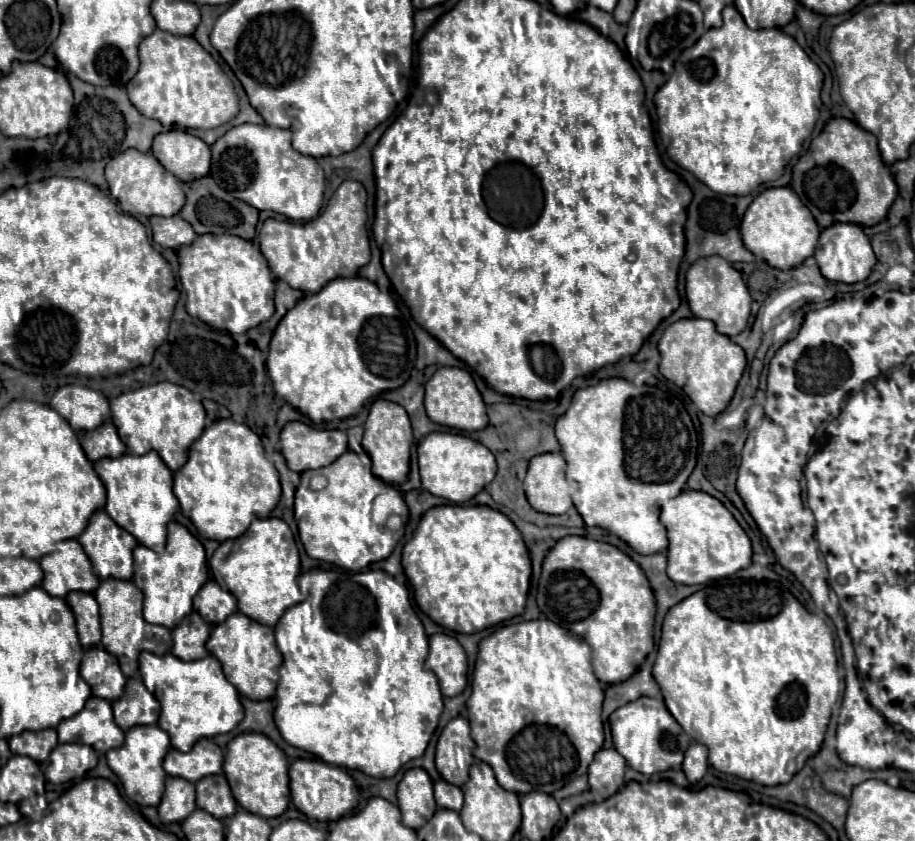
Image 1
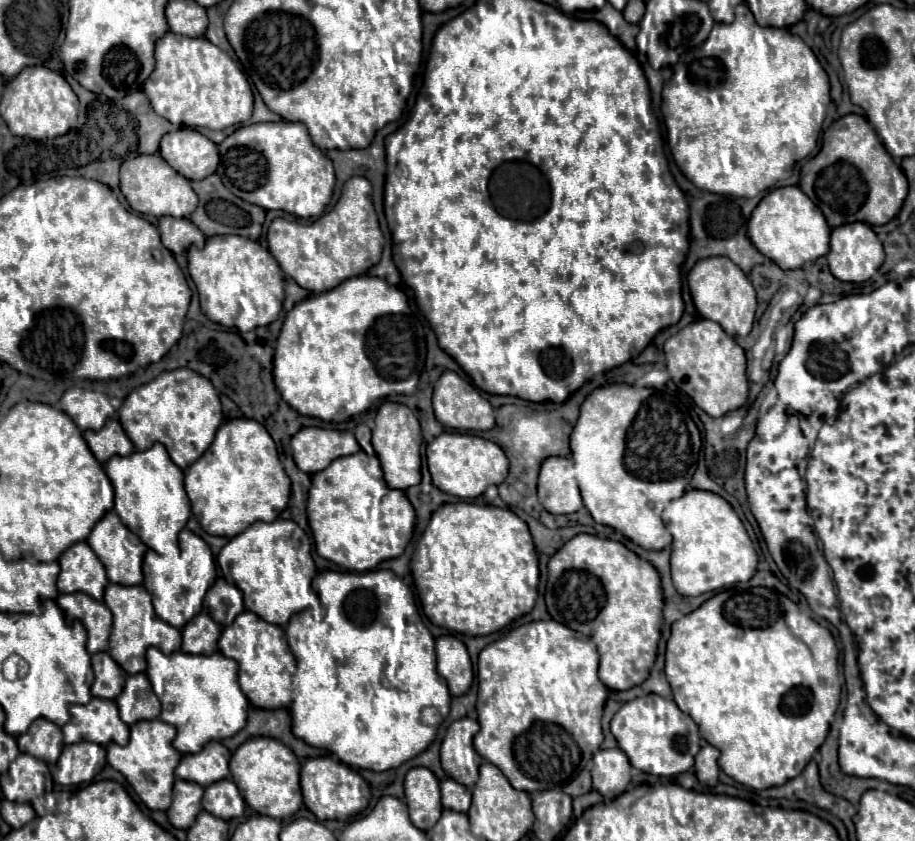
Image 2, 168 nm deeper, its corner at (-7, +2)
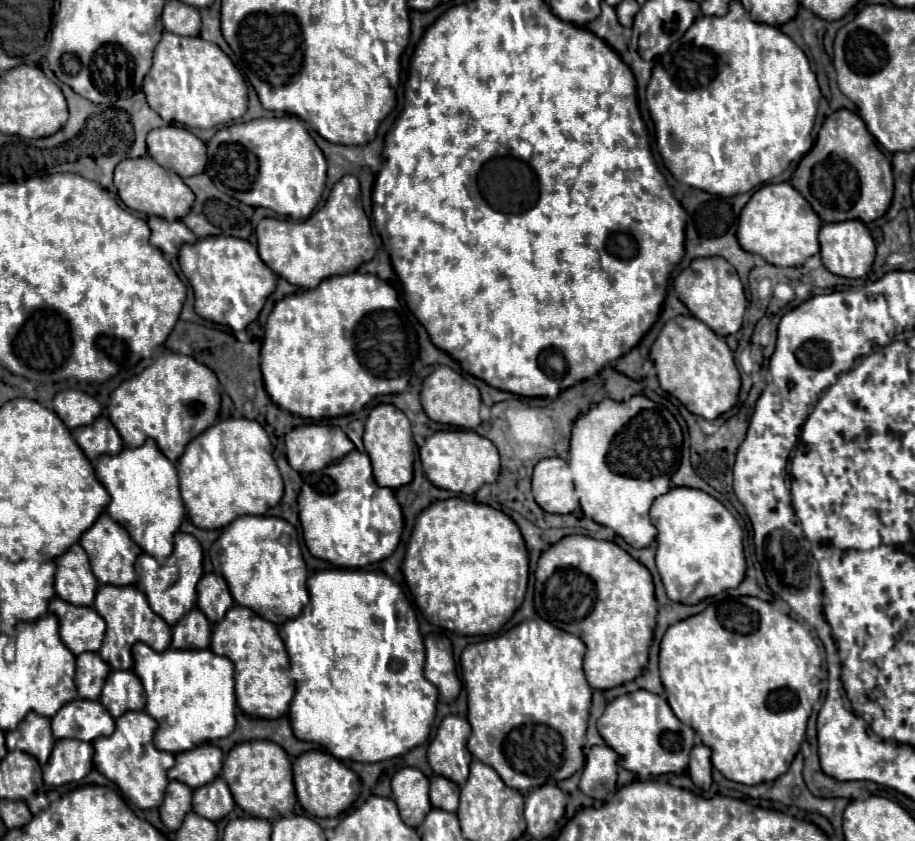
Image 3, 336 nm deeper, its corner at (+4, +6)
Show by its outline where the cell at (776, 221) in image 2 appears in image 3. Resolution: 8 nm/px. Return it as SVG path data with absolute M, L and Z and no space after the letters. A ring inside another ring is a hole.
M788 182L764 184L758 188L748 204L740 212L738 242L744 250L760 254L768 264L774 266L800 266L806 258L818 254L818 230L820 218L812 206L794 190Z

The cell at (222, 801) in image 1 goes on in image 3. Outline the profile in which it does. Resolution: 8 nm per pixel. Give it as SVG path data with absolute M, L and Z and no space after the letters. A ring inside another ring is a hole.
M216 778L214 782L194 790L192 810L198 816L204 816L204 818L216 822L216 820L228 816L232 808L234 808L234 800L222 778Z

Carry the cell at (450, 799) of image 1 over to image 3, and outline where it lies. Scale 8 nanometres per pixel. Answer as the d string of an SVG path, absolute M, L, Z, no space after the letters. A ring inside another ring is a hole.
M434 776L430 780L430 802L434 808L456 812L458 796L460 796L460 788L454 782L450 782L448 778Z

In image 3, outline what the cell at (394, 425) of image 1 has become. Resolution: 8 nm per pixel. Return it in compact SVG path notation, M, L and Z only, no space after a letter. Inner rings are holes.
M378 404L366 418L366 432L364 432L364 448L372 460L374 478L378 486L400 488L412 480L412 430L406 414L392 404Z

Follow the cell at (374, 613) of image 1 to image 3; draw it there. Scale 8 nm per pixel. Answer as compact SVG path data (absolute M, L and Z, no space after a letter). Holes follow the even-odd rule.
M332 568L332 570L322 570L322 572L314 572L308 578L308 592L310 592L310 604L302 610L300 616L286 620L281 626L276 626L278 636L284 642L286 654L290 656L290 672L292 678L296 682L296 694L288 706L288 712L282 716L288 716L294 736L298 740L306 740L306 742L316 742L322 748L326 748L334 758L338 760L354 760L354 762L382 762L388 758L396 758L400 754L406 754L408 750L424 744L428 740L430 734L430 726L434 722L434 712L436 712L436 702L438 702L438 690L432 682L428 682L424 678L424 642L418 630L418 622L416 622L416 614L406 598L406 594L402 592L402 588L388 578L384 572L376 572L376 570L350 570L350 568ZM390 662L398 662L400 668L392 670Z

